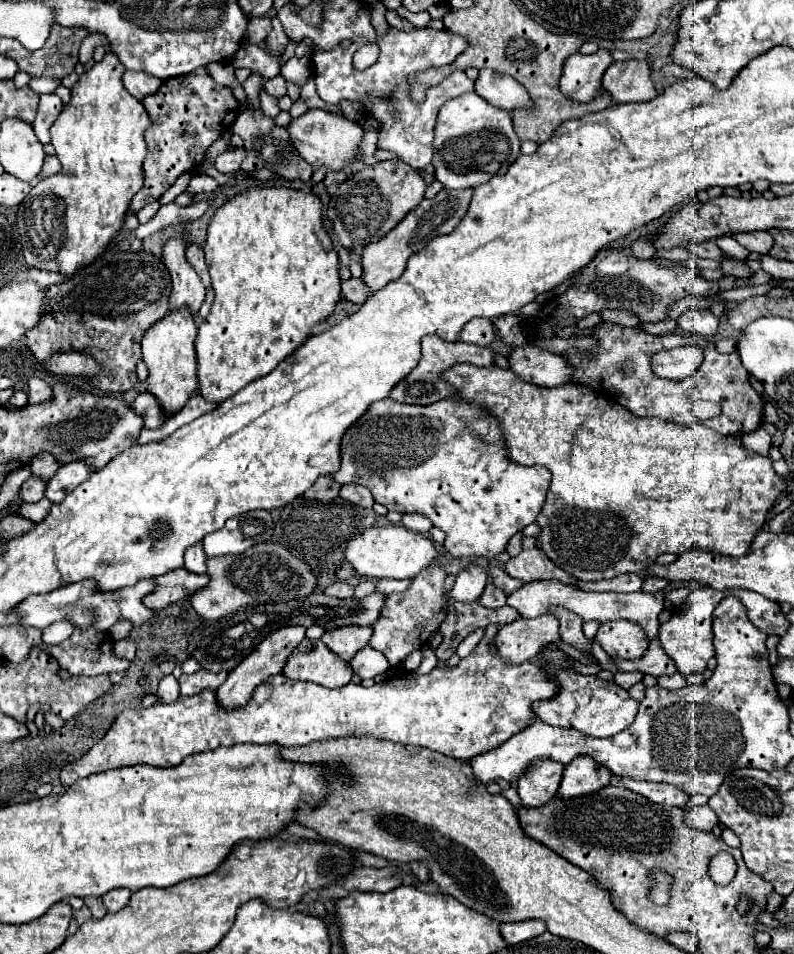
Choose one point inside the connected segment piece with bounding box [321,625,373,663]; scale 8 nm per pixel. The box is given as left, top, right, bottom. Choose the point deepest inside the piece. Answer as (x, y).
(346, 641)

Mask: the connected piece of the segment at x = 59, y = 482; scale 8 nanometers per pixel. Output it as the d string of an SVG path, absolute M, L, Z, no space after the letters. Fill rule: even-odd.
M73 461L67 465L61 465L55 477L47 483L44 495L49 501L61 501L69 491L73 491L79 483L83 483L89 477L91 469L83 461Z

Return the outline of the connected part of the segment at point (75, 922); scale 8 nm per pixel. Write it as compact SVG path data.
M83 905L79 911L73 911L73 917L71 917L71 925L69 925L69 935L75 935L79 925L85 923L87 919L91 919L91 911Z

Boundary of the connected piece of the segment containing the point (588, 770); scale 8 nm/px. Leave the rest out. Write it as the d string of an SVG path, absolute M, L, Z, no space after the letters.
M581 755L571 765L565 767L557 797L573 799L579 795L589 795L589 793L609 785L611 777L613 775L609 773L609 769L605 769L603 765L597 765L597 761L593 761L591 757Z

